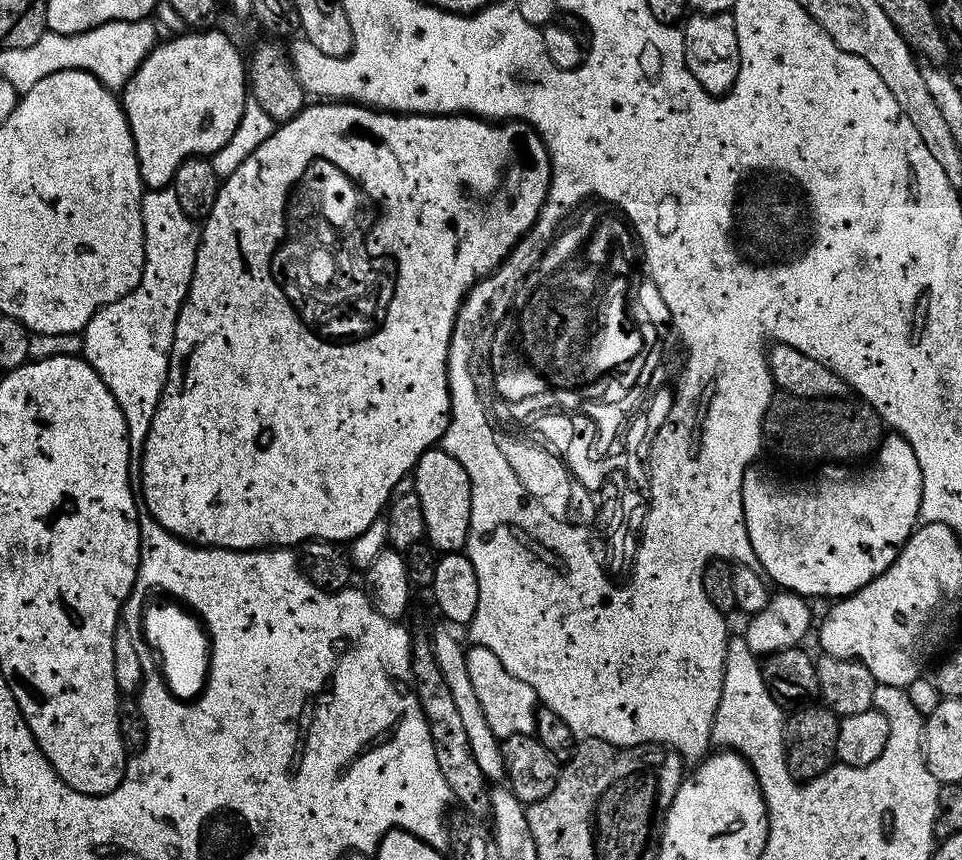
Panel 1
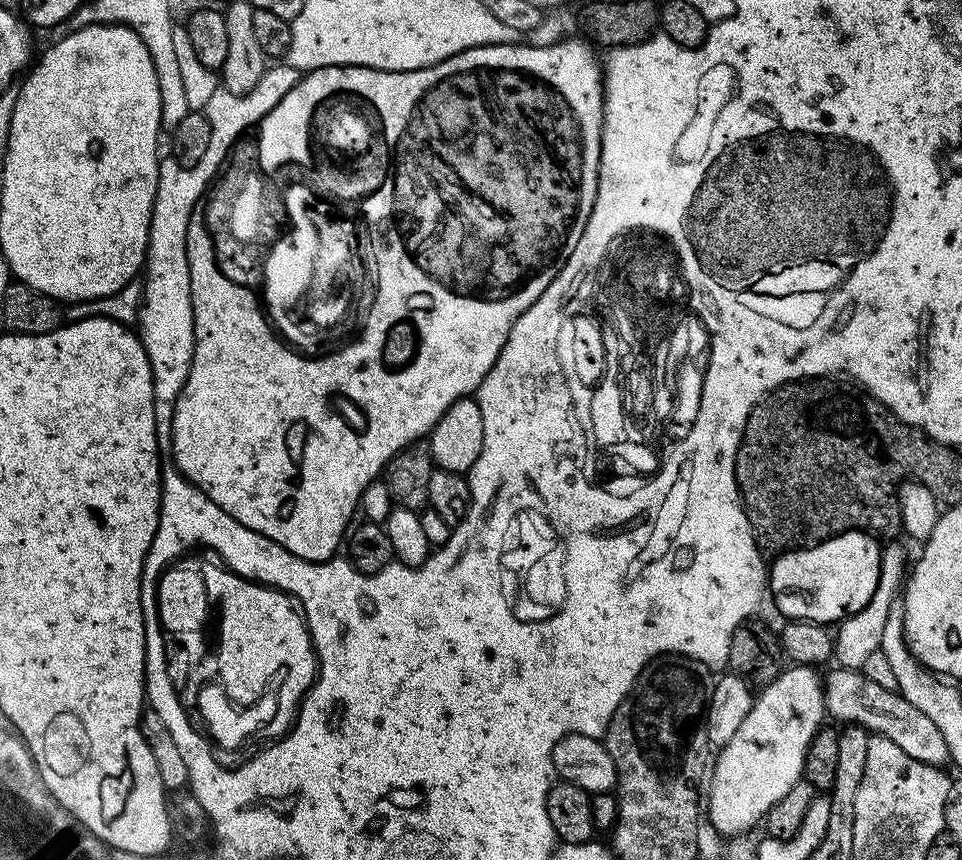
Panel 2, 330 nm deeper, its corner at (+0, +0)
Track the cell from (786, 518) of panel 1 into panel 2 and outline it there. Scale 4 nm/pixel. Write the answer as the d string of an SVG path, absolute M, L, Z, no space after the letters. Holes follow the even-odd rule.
M843 532L810 548L782 552L771 561L767 587L770 600L788 620L812 620L825 626L862 610L878 586L882 544L867 532Z

